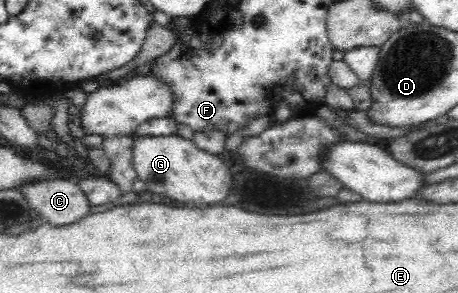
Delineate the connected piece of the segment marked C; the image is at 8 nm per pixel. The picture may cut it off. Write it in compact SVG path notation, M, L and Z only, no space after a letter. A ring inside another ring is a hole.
M47 178L46 180L33 180L32 182L16 188L25 197L30 209L39 215L44 221L54 227L76 223L89 213L90 204L86 194L78 188L75 180L64 178Z

